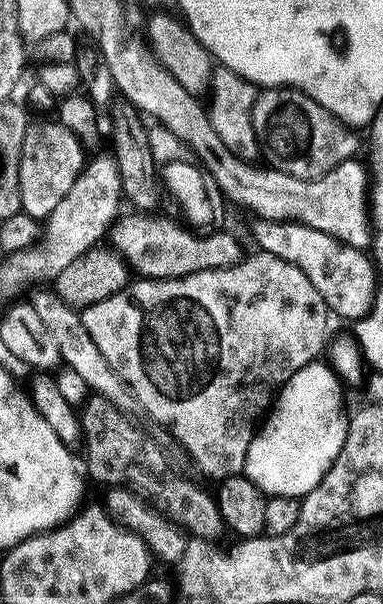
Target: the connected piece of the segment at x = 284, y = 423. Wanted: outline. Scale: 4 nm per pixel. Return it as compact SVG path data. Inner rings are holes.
M325 361L310 362L300 368L279 390L271 410L261 423L248 448L243 473L268 496L284 495L303 498L327 474L344 446L349 415L344 410L342 388L335 369Z

